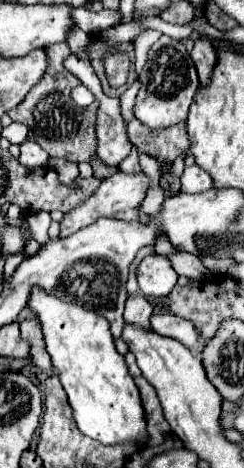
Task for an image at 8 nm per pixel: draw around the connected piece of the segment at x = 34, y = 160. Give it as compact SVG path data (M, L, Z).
M24 141L20 145L20 157L18 163L24 167L44 167L48 163L46 153L40 149L40 145L36 145L34 141Z

